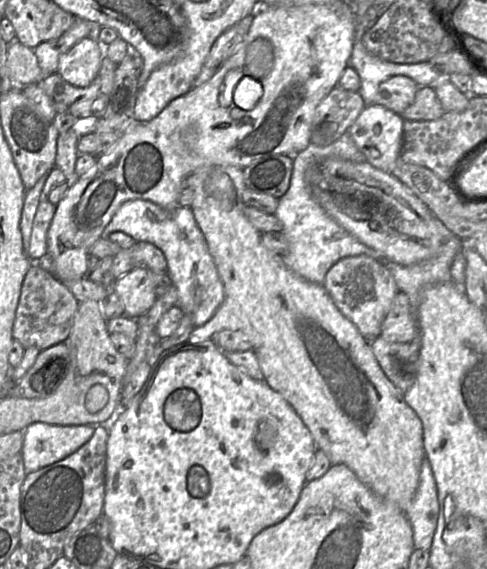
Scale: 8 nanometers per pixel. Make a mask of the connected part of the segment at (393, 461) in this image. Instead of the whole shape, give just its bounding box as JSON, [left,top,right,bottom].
[187,165,425,512]

